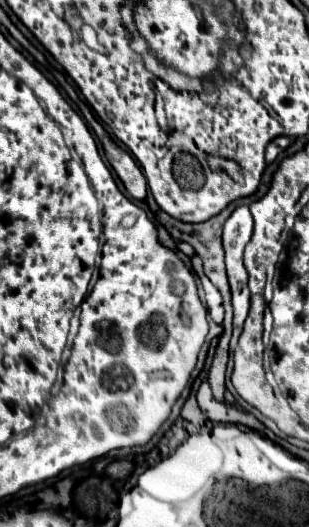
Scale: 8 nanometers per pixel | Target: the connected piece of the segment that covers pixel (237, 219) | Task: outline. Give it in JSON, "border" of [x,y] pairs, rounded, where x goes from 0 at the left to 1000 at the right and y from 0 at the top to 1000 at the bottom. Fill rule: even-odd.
{"border":[[[799,389],[767,393],[722,431],[722,469],[728,469],[728,503],[735,526],[754,556],[754,639],[748,639],[748,674],[761,666],[767,643],[786,628],[786,609],[806,590],[806,548],[799,548],[799,514],[786,503],[786,472],[806,461],[819,442],[819,412]]]}

